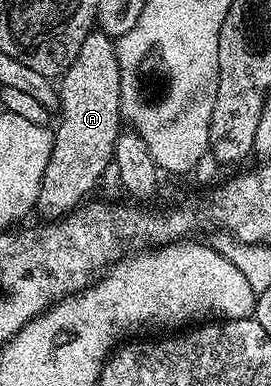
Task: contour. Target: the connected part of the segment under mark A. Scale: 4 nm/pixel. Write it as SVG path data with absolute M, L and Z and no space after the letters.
M93 29L82 41L74 65L59 80L59 115L60 128L54 131L52 152L46 161L46 173L42 173L34 208L44 221L59 221L81 206L113 162L116 139L122 130L120 70L114 39L99 29Z

